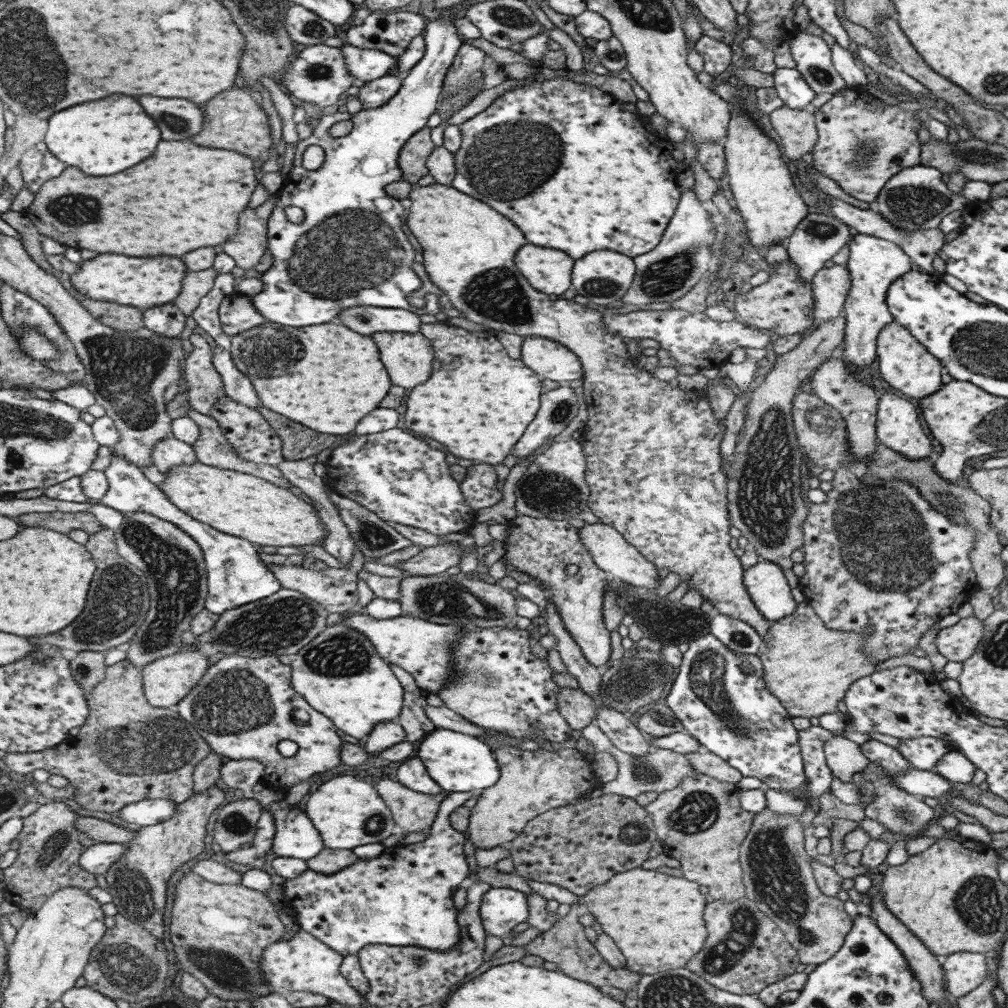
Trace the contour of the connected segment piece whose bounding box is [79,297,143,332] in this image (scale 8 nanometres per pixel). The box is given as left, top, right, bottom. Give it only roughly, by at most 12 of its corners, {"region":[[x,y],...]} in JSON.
{"region":[[80,298],[79,303],[119,332],[143,327],[142,310]]}

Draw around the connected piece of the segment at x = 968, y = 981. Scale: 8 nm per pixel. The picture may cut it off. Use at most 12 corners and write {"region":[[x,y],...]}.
{"region":[[984,953],[940,959],[949,997],[977,988],[990,972]]}

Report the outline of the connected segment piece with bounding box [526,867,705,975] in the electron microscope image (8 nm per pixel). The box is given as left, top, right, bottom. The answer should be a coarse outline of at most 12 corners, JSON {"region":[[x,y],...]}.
{"region":[[637,867],[581,896],[526,880],[546,901],[582,902],[650,975],[703,946],[695,882]]}

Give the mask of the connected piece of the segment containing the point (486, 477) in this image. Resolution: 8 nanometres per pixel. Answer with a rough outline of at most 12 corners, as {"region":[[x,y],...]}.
{"region":[[494,465],[466,467],[458,487],[476,511],[499,502]]}

